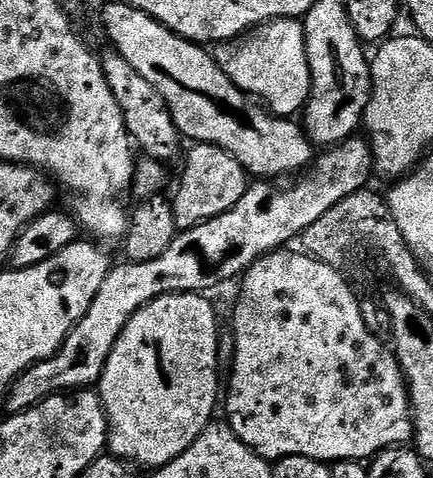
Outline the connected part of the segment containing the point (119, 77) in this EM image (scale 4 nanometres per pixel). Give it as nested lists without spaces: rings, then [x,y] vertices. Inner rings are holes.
[[[109,52],[109,55],[101,58],[101,63],[107,76],[107,84],[111,84],[111,92],[123,112],[123,120],[130,139],[140,149],[142,146],[148,157],[156,158],[162,164],[169,164],[177,154],[176,142],[179,142],[179,135],[163,96],[159,96],[156,88],[149,81],[143,80],[143,76],[139,76],[139,72],[135,72],[135,68],[131,68],[131,64],[127,64],[127,60],[123,60],[121,54]]]

